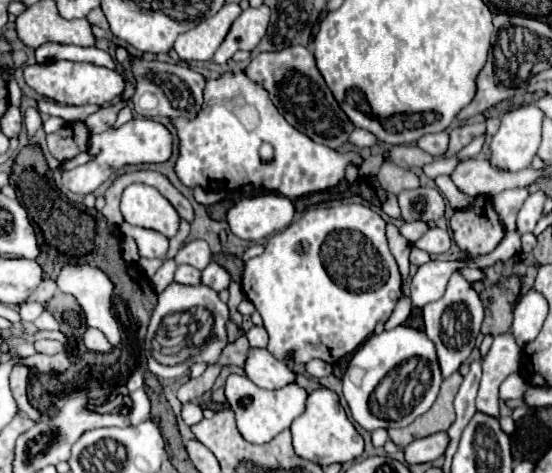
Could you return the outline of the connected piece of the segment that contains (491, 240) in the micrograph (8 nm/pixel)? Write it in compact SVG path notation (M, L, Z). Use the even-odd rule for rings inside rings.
M476 196L474 202L450 218L454 242L468 256L490 254L504 238L504 226L490 196Z

